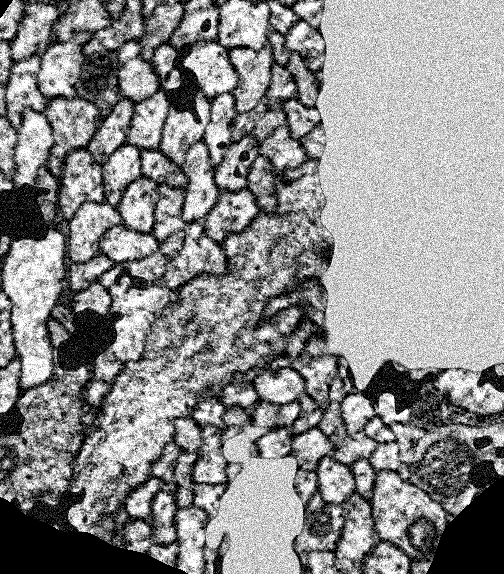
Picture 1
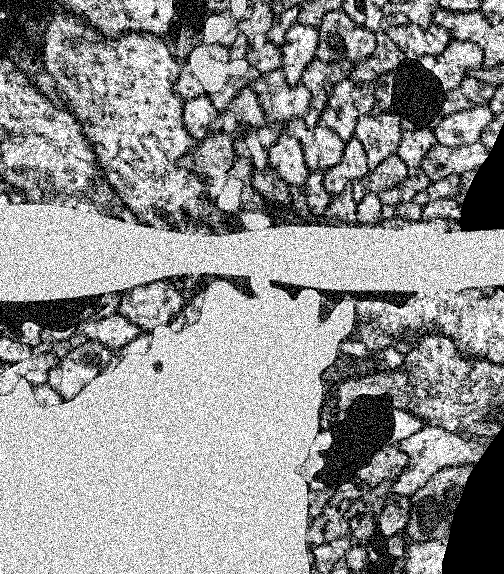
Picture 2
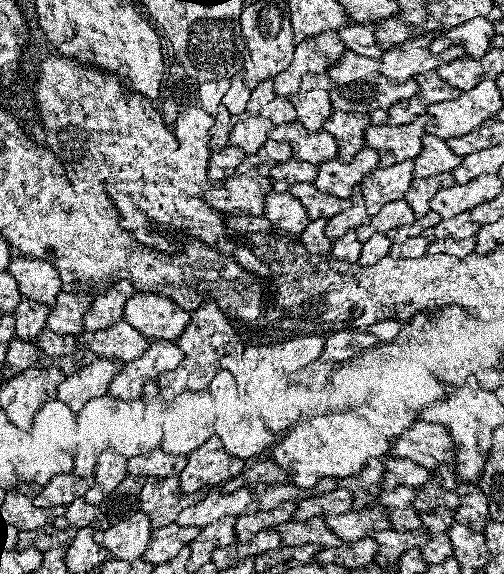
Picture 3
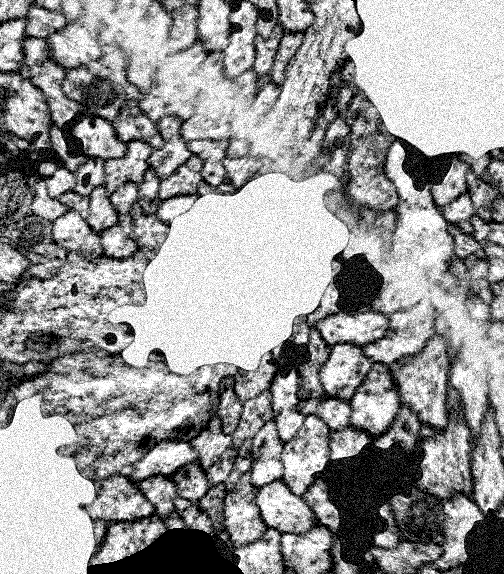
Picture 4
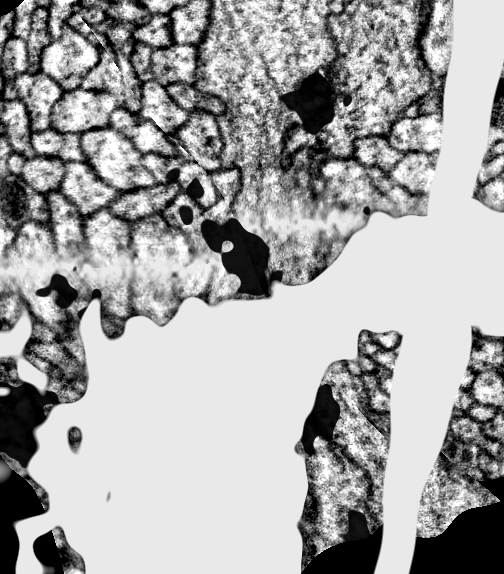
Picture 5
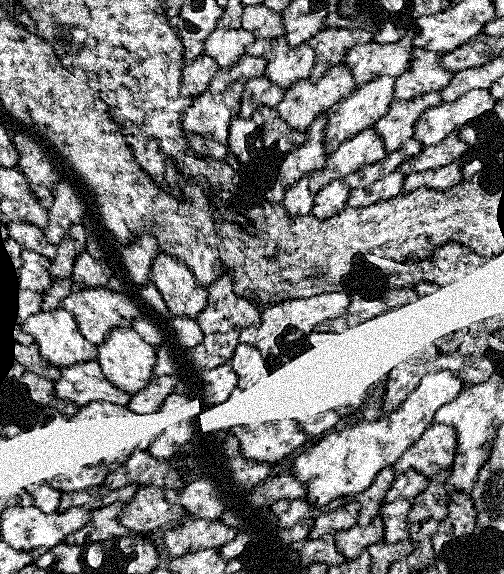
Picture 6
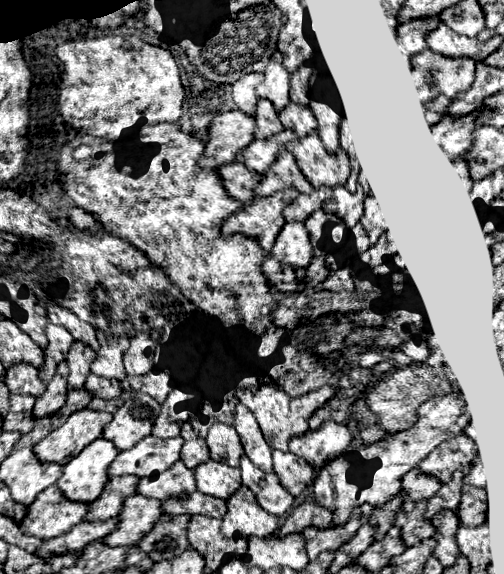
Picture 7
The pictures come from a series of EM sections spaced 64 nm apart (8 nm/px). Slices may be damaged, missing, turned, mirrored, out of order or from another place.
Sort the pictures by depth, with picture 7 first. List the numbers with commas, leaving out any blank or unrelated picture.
7, 2, 4, 3, 6, 1, 5

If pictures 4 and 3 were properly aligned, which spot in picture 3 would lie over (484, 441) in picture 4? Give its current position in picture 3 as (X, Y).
(181, 528)

